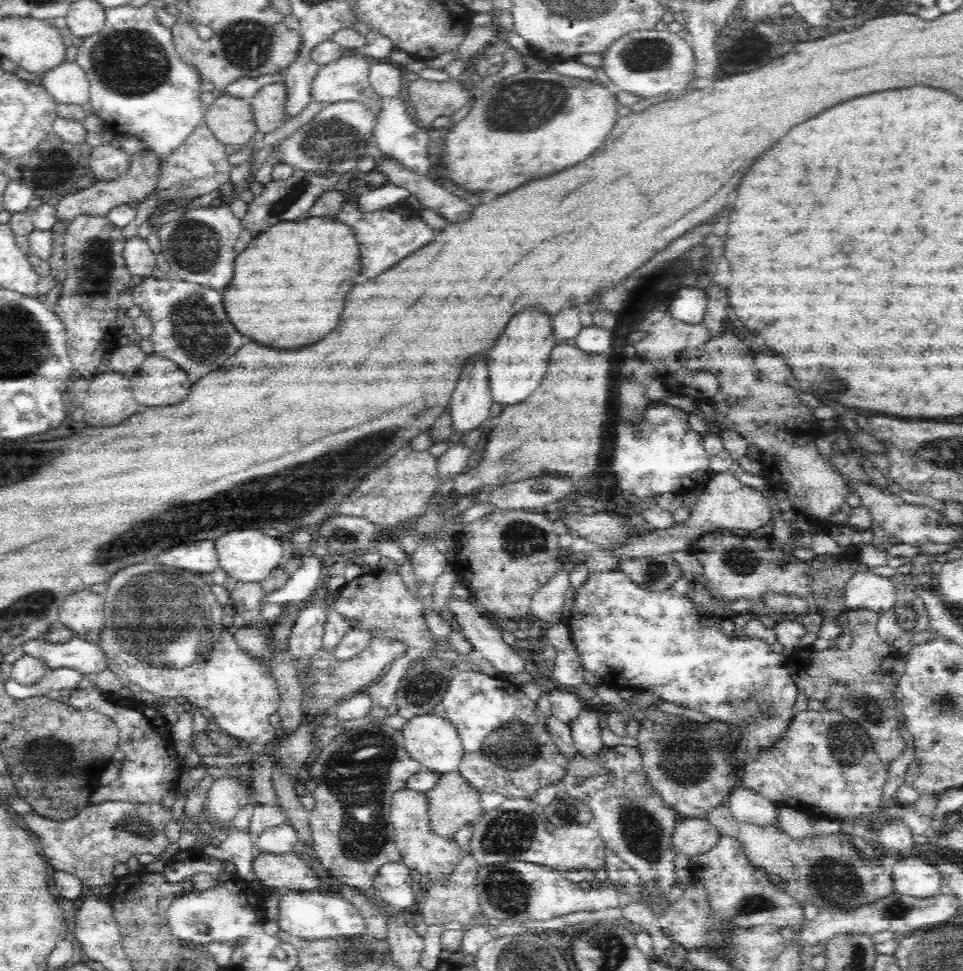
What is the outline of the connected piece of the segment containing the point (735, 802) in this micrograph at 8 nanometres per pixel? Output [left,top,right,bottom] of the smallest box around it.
[726,785,777,826]

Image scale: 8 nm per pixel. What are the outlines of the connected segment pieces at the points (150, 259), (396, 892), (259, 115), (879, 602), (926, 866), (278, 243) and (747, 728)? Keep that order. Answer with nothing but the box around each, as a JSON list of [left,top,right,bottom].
[[124,236,158,280],[372,860,419,911],[252,83,287,134],[845,570,901,615],[892,854,944,899],[224,217,362,350],[564,565,799,775]]

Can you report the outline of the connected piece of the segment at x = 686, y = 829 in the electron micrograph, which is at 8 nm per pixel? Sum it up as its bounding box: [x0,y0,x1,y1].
[670,819,720,859]

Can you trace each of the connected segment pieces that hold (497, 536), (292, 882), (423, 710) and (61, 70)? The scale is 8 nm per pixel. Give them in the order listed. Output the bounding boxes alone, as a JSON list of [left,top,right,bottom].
[[450,509,586,618],[252,850,320,891],[394,654,458,721],[42,61,89,106]]

